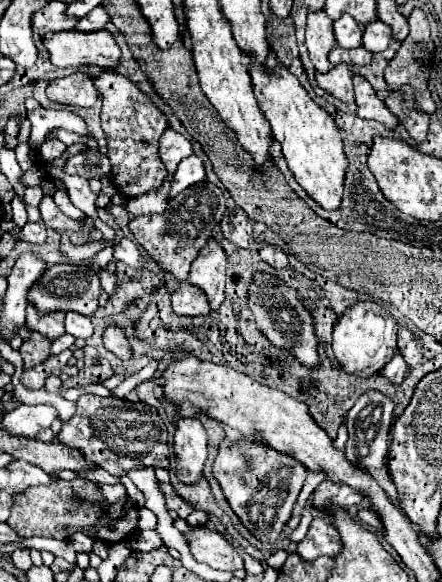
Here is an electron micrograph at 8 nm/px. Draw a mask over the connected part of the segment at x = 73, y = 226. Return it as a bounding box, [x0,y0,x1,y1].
[39,194,87,234]

